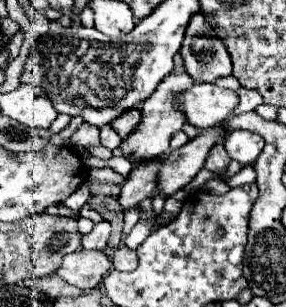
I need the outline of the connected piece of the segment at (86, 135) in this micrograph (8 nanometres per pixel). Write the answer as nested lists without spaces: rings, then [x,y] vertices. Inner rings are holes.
[[[82,124],[80,130],[72,136],[72,144],[80,144],[84,148],[100,146],[100,130],[90,126],[90,124]]]

